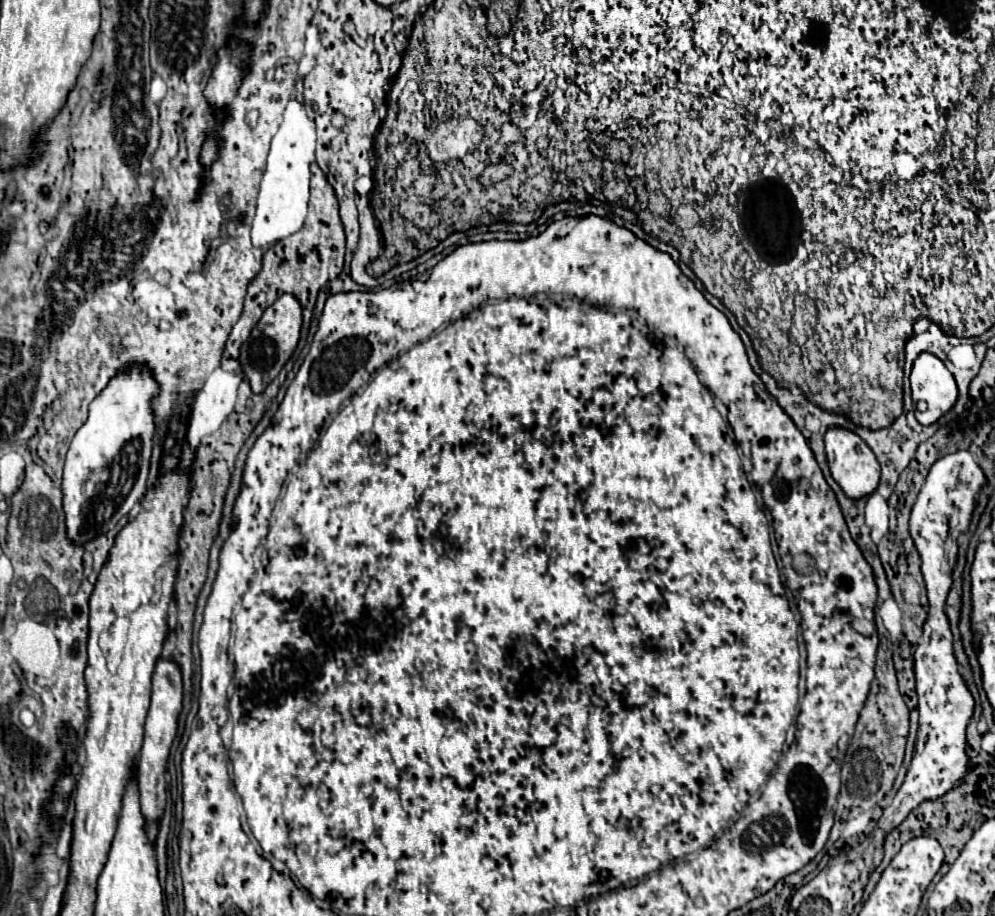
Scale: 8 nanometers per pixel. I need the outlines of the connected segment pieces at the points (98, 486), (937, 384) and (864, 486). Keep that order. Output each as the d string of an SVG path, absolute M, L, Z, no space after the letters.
M128 363L122 371L118 371L110 379L110 383L90 403L88 419L76 431L70 443L64 465L64 479L62 479L62 507L66 517L66 535L72 543L84 545L94 537L114 529L118 521L126 517L130 509L146 493L150 453L156 435L154 409L152 409L152 401L156 397L158 397L158 381L154 379L154 373L148 367L148 363Z
M930 353L918 355L912 367L910 383L914 403L918 403L920 399L928 403L928 409L924 413L918 409L914 413L922 425L936 423L956 403L958 389L954 375L946 369L946 365L938 357Z
M830 427L824 435L824 445L826 445L826 455L828 455L832 477L836 479L836 483L844 489L844 493L850 499L862 499L870 495L872 491L876 491L878 481L880 481L878 459L854 431L844 429L844 427Z

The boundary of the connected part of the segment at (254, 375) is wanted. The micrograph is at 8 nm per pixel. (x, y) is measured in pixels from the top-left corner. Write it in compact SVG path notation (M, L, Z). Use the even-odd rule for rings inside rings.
M282 295L270 305L254 331L250 333L248 341L240 349L240 363L244 369L244 377L250 381L250 387L254 393L262 393L266 385L280 373L284 363L290 359L298 345L300 337L300 327L302 327L302 305L294 295Z

